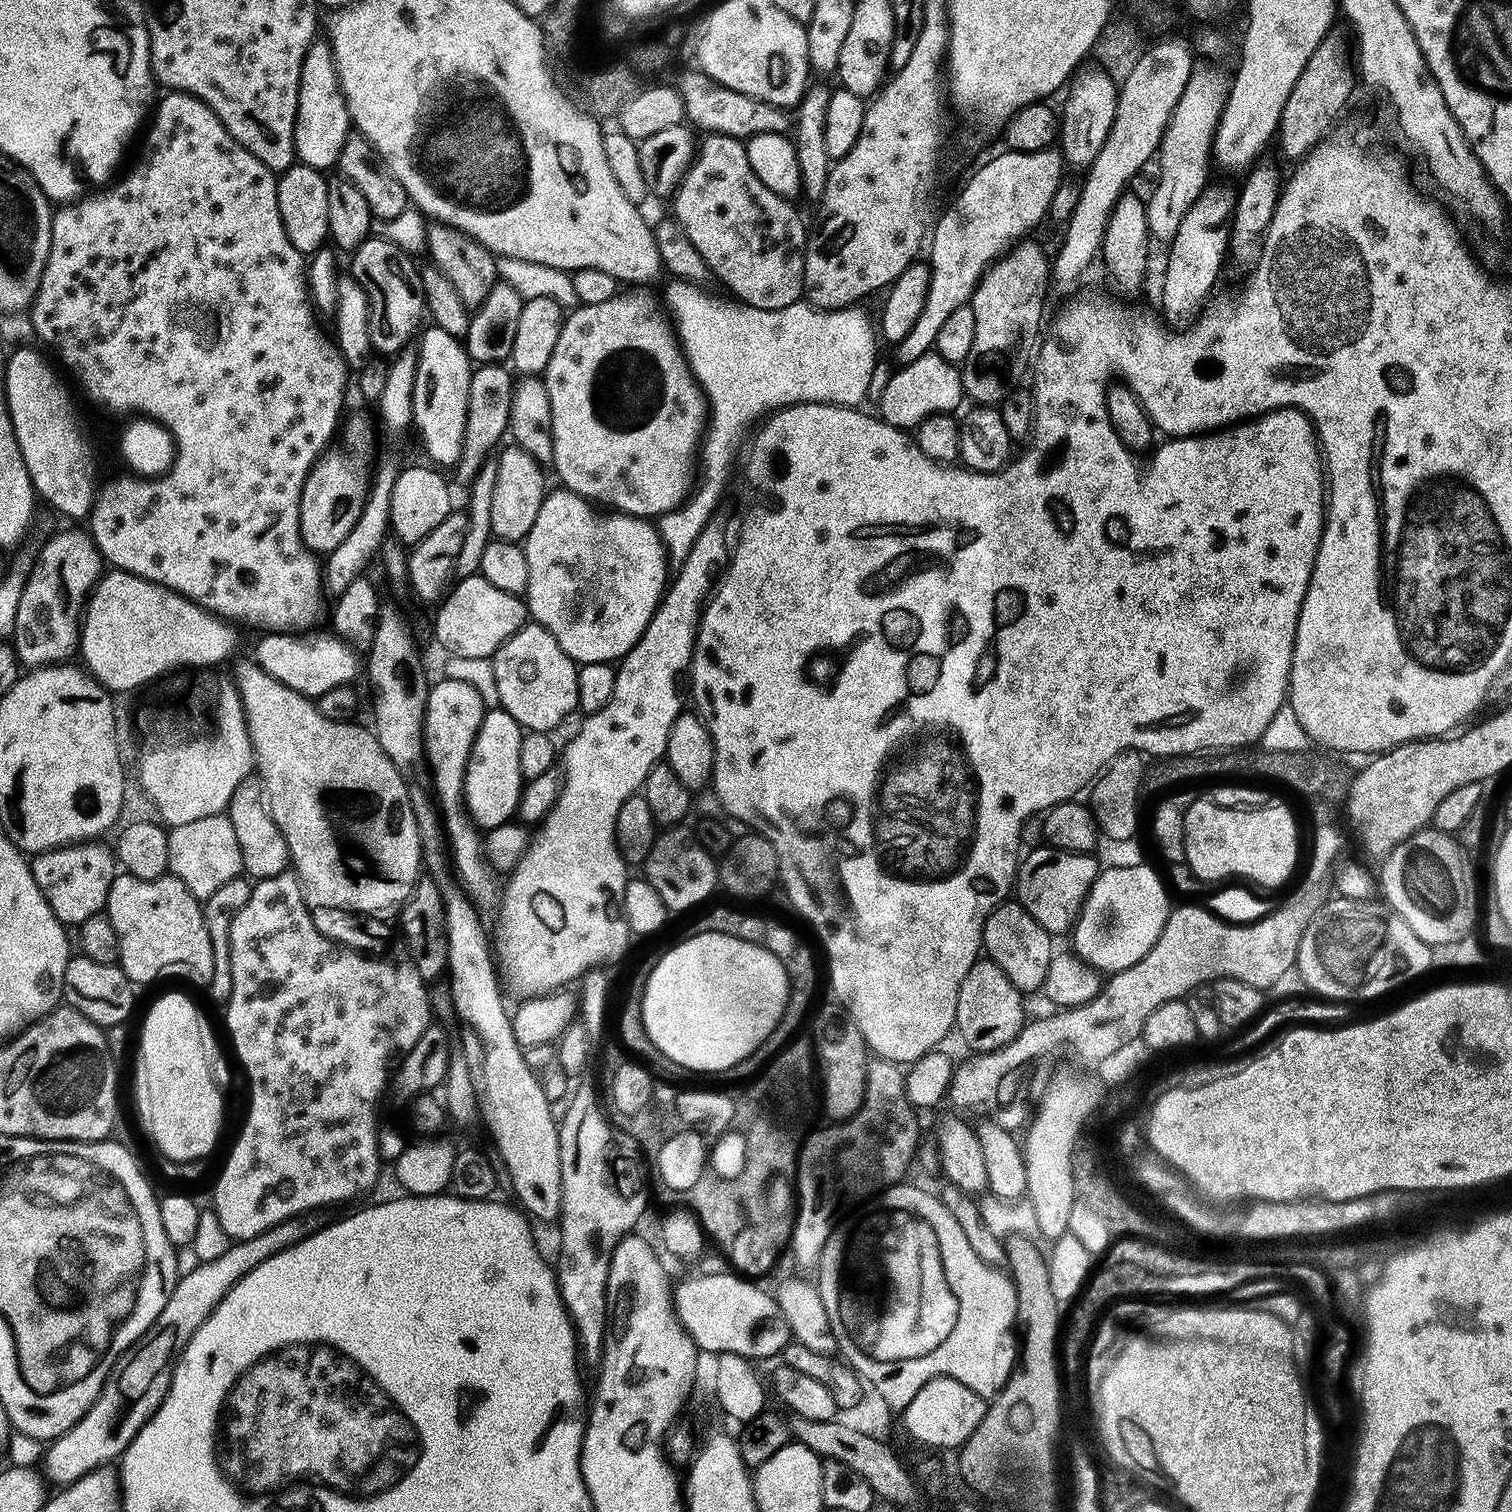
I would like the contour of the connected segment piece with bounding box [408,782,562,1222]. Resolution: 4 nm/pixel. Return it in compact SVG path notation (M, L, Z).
M414 782L408 784L408 797L410 798L410 806L414 810L414 822L418 826L418 838L420 839L420 859L422 861L423 867L428 868L430 871L430 876L435 880L437 886L440 888L440 893L443 896L444 902L444 912L445 912L445 934L447 940L447 977L450 976L450 998L454 1006L455 1012L460 1015L460 1020L464 1024L468 1024L460 1032L460 1038L458 1038L459 1043L463 1045L465 1050L465 1056L467 1059L467 1065L469 1066L470 1080L474 1086L474 1094L476 1095L476 1107L478 1109L479 1119L482 1121L484 1119L484 1124L488 1127L488 1132L492 1135L492 1140L496 1143L496 1148L500 1151L499 1163L502 1165L504 1163L504 1168L508 1171L508 1176L512 1179L512 1188L516 1191L516 1196L520 1201L518 1201L519 1207L523 1209L525 1213L533 1221L536 1220L552 1220L552 1222L559 1221L560 1219L560 1207L562 1206L562 1166L560 1165L560 1129L558 1127L557 1117L552 1117L552 1110L554 1110L553 1105L548 1102L546 1094L543 1092L543 1086L541 1084L541 1077L537 1073L526 1066L526 1062L523 1061L524 1049L520 1047L518 1041L516 1041L516 1035L512 1029L512 1016L510 1012L504 1009L504 1000L500 997L500 988L502 992L502 986L500 983L500 976L492 957L491 945L484 941L484 930L480 924L480 916L477 907L468 899L464 894L464 889L460 887L459 883L454 879L453 873L450 871L450 849L446 843L446 833L444 830L444 825L442 823L442 813L434 803L433 793L430 791L429 785L424 784L414 784Z

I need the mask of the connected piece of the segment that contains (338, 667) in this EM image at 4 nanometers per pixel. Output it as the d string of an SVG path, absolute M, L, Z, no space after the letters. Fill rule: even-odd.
M327 631L319 632L312 634L317 636L307 637L308 644L296 634L268 632L261 635L264 637L257 642L254 653L257 666L270 674L270 678L282 682L282 686L290 686L290 690L298 690L309 698L326 694L326 690L334 690L334 686L352 684L356 676L357 653L339 636Z

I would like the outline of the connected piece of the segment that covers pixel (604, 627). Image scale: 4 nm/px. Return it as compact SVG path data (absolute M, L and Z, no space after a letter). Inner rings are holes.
M559 491L545 495L522 544L530 566L527 611L535 623L554 634L558 646L577 665L619 661L642 639L650 618L656 613L670 578L668 554L655 523L615 510L601 510L576 492Z

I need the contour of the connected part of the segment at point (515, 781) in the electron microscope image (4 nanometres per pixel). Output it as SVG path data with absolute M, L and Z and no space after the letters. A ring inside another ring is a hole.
M498 707L485 711L464 775L464 806L477 829L487 830L509 823L520 806L522 777L518 766L518 746L522 729L509 712Z

